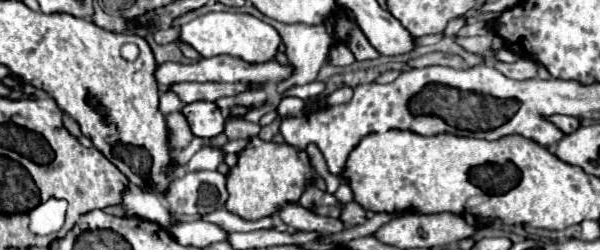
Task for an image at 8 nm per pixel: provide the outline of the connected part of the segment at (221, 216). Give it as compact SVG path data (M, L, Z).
M221 208L221 210L215 210L211 214L205 214L203 216L205 222L211 222L211 224L217 224L219 228L223 228L225 232L251 232L251 230L259 230L259 228L273 228L273 220L267 216L267 218L261 218L261 220L243 220L239 218L237 214L231 214L229 210Z

